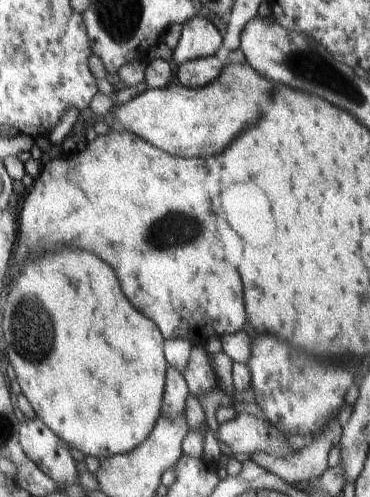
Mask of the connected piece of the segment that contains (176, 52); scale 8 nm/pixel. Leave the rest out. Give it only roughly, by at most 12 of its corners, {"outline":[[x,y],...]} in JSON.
{"outline":[[196,16],[184,25],[173,50],[177,66],[216,57],[223,36]]}

